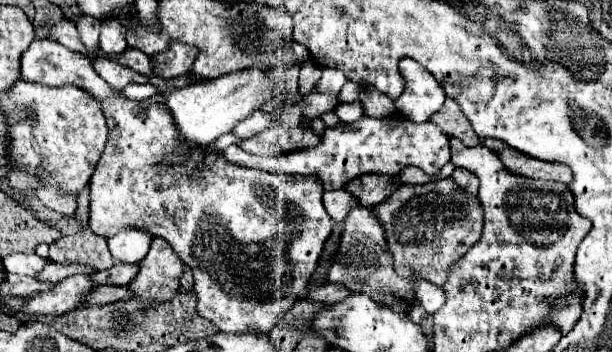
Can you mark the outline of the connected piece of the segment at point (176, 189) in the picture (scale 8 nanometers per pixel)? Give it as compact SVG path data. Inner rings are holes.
M34 40L30 44L30 48L24 52L20 74L22 74L22 80L26 80L26 82L38 82L38 84L48 84L48 86L76 84L76 86L88 90L92 96L96 96L102 102L102 110L106 114L110 134L108 134L106 148L104 148L104 152L102 152L102 156L100 156L100 160L96 164L96 170L94 170L92 180L90 180L90 220L88 222L90 222L92 232L102 236L102 238L112 238L114 234L118 234L124 228L136 228L136 230L148 232L154 238L164 238L172 246L172 250L182 258L182 262L186 266L190 266L192 272L194 272L194 280L196 280L194 282L194 292L196 292L196 302L198 302L196 304L196 312L202 318L212 322L220 332L270 332L272 326L278 322L280 314L284 314L284 310L290 310L292 304L304 294L304 290L306 290L306 286L310 282L310 276L316 270L322 246L324 246L324 242L330 236L332 226L334 226L332 218L328 216L326 208L322 206L322 192L324 192L324 188L320 186L320 180L318 178L292 178L292 176L284 176L284 174L276 176L276 174L266 174L266 172L258 172L258 170L250 170L250 168L244 168L244 166L230 164L224 158L224 154L214 148L214 142L208 144L208 146L196 146L196 148L188 150L192 154L180 154L186 144L180 142L180 134L176 130L174 118L172 118L170 110L164 104L152 104L148 108L148 112L138 108L138 102L120 96L112 86L108 86L98 76L98 72L92 66L92 60L88 56L72 52L72 50L68 50L66 46L62 46L58 42L52 42L52 40Z

